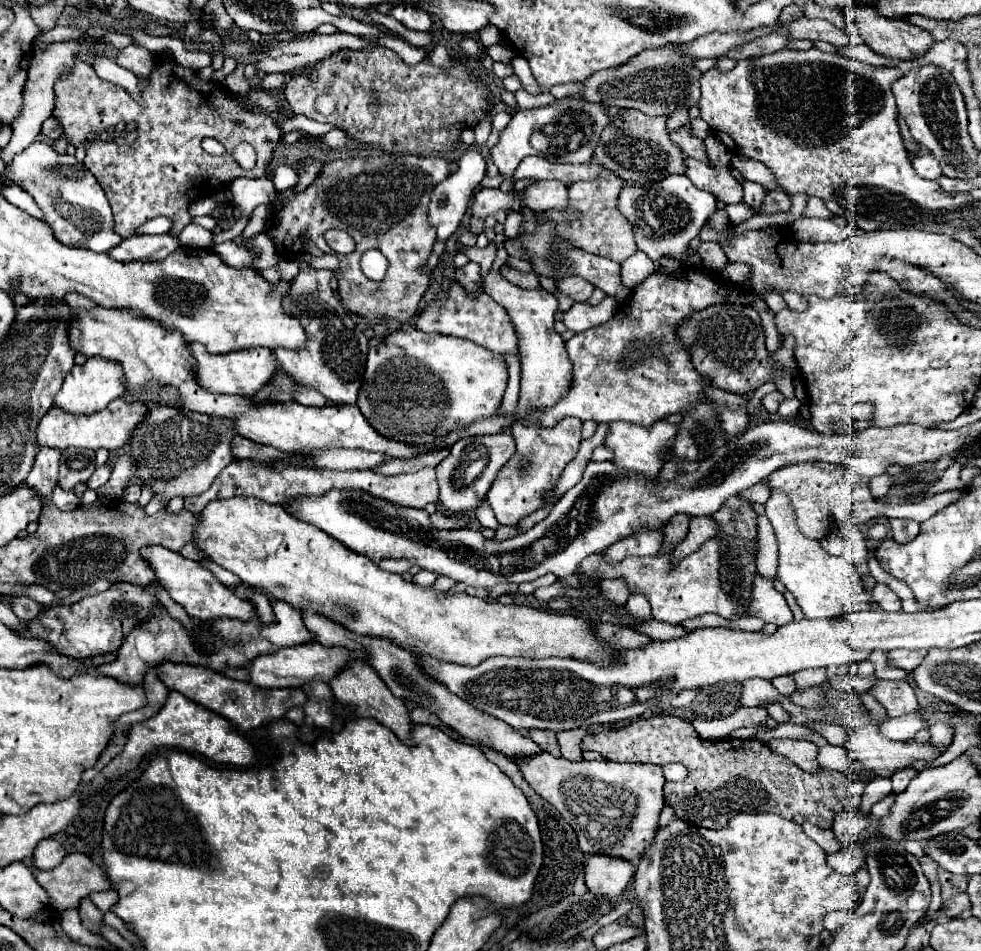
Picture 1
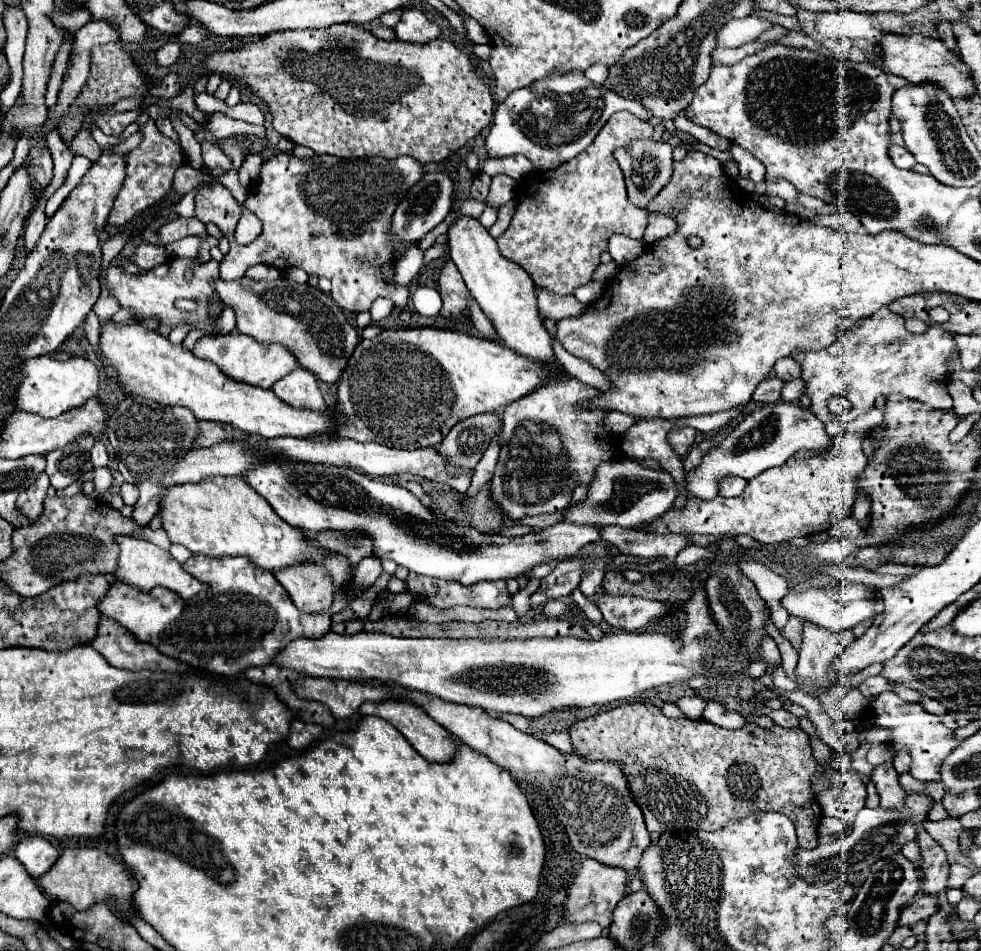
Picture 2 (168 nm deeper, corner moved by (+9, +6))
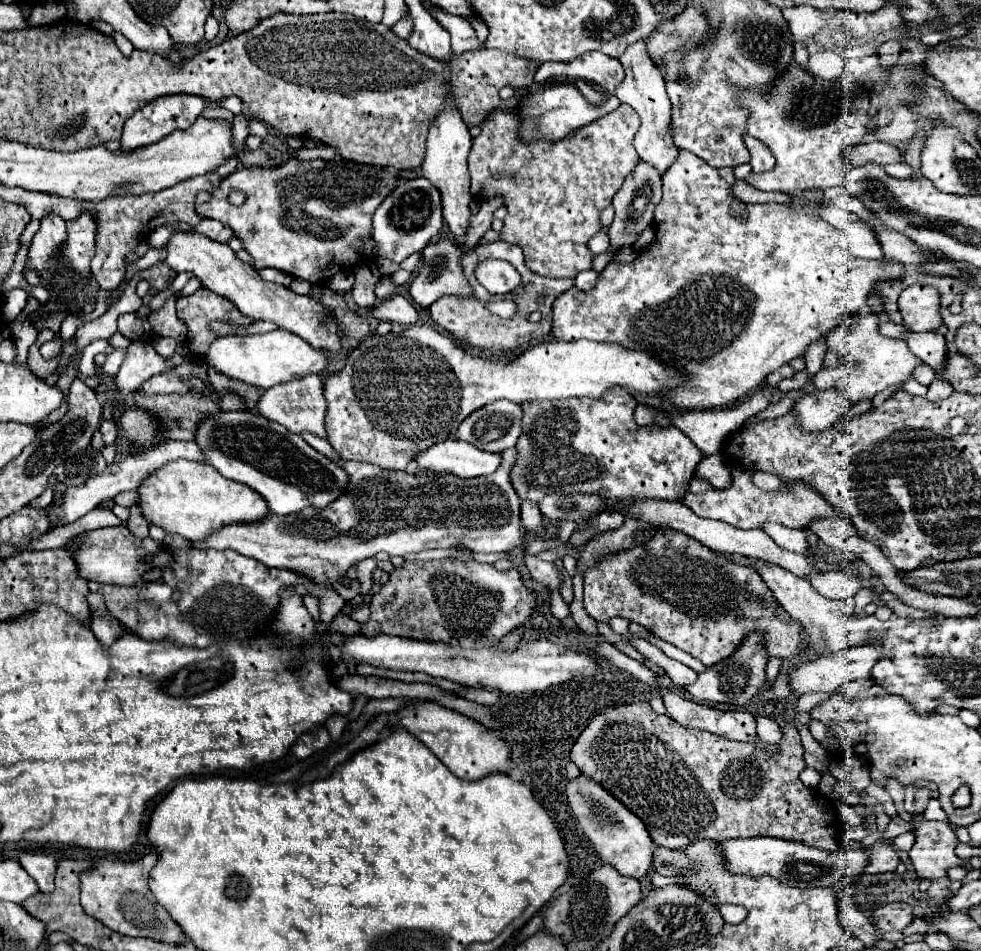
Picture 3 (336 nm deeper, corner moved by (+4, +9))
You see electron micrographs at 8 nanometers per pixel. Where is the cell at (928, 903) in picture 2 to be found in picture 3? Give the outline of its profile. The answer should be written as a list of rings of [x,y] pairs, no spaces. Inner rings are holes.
[[[906,903],[880,905],[872,915],[872,923],[882,933],[894,931],[894,929],[904,929],[912,923],[912,907]]]

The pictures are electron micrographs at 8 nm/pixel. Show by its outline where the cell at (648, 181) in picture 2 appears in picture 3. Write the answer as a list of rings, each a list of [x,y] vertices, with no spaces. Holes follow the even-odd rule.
[[[640,161],[638,167],[626,177],[626,181],[622,183],[622,187],[618,189],[618,193],[614,195],[614,201],[612,201],[612,207],[616,211],[616,217],[614,217],[614,223],[608,227],[608,237],[610,237],[610,249],[600,253],[600,255],[594,255],[592,259],[592,269],[602,273],[604,267],[608,263],[612,263],[614,259],[614,251],[622,249],[622,247],[632,247],[636,243],[636,239],[640,237],[640,233],[650,225],[652,221],[652,213],[654,213],[654,207],[658,205],[658,197],[662,197],[662,177],[660,173],[650,167],[648,163]]]

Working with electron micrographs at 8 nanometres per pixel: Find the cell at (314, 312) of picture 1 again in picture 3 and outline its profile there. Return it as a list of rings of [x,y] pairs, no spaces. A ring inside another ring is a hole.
[[[174,229],[166,243],[166,263],[178,273],[188,271],[194,277],[198,277],[204,287],[230,299],[240,309],[242,315],[252,317],[256,321],[272,321],[280,329],[286,329],[290,333],[302,337],[312,347],[324,349],[330,357],[342,355],[340,331],[336,327],[334,317],[326,313],[324,305],[320,305],[318,301],[314,301],[308,295],[296,295],[288,287],[264,281],[258,275],[258,271],[254,267],[242,263],[228,245],[214,243],[212,239],[206,239],[204,235],[198,235],[196,231]]]

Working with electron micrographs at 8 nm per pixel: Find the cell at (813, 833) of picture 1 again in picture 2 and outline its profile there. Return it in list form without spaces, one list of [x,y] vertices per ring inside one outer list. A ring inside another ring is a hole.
[[[821,818],[819,826],[817,826],[817,836],[829,836],[829,834],[837,834],[841,836],[847,830],[847,824],[843,820],[837,818]]]

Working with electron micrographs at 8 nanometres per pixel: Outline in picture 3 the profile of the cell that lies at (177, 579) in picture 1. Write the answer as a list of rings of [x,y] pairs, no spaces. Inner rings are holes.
[[[102,527],[94,531],[84,531],[72,539],[72,545],[76,545],[72,557],[78,563],[78,575],[82,579],[118,585],[134,585],[134,581],[146,569],[150,569],[150,563],[144,561],[144,557],[152,557],[156,555],[156,551],[160,551],[160,545],[156,541],[152,541],[150,537],[136,539],[126,527]]]

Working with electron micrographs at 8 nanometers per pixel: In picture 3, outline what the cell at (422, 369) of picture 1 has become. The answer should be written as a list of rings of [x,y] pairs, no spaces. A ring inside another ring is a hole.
[[[412,325],[400,333],[388,333],[388,335],[376,335],[370,339],[364,339],[348,357],[346,363],[340,371],[332,373],[326,381],[324,381],[324,397],[328,403],[326,409],[326,433],[328,433],[328,443],[332,445],[332,449],[336,451],[336,455],[340,457],[340,461],[366,461],[366,463],[378,463],[380,467],[386,469],[406,469],[408,463],[414,459],[414,455],[418,455],[418,451],[424,451],[426,447],[432,447],[434,443],[440,443],[442,439],[448,439],[458,425],[476,409],[498,401],[498,399],[508,399],[514,403],[526,403],[526,401],[540,401],[540,399],[568,399],[568,397],[590,397],[590,399],[598,399],[602,397],[606,391],[610,391],[612,387],[624,387],[628,391],[636,391],[636,393],[648,393],[648,395],[664,395],[666,391],[686,383],[688,377],[684,373],[680,373],[678,369],[662,363],[660,359],[654,359],[648,353],[642,351],[634,351],[634,349],[624,349],[618,343],[598,343],[598,341],[586,341],[586,339],[578,339],[572,343],[560,343],[560,341],[546,341],[540,345],[530,347],[526,353],[518,355],[514,361],[508,361],[506,357],[498,357],[498,359],[488,359],[488,357],[478,357],[472,355],[470,351],[466,351],[466,347],[456,345],[456,341],[444,333],[438,333],[436,329],[428,327],[428,325]]]

